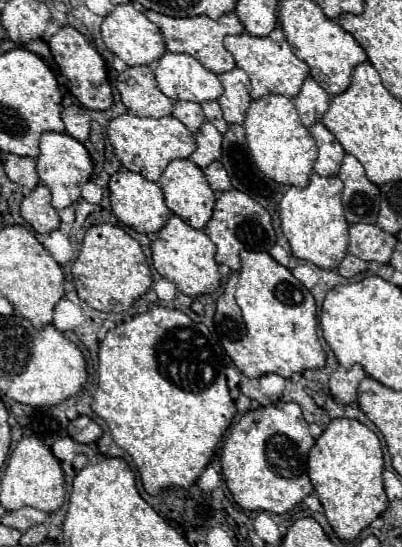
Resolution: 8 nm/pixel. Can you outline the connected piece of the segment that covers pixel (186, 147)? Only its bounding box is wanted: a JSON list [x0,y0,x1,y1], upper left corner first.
[106,112,196,182]

